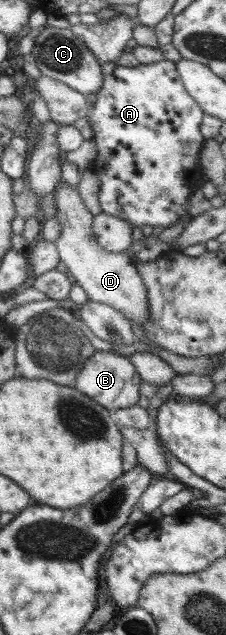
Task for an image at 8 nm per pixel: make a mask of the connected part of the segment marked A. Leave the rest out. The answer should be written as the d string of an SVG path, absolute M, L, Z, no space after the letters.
M167 59L159 62L151 62L149 64L139 64L135 67L126 67L117 64L112 74L105 75L101 88L95 93L95 105L91 109L88 117L88 122L93 129L93 142L97 146L97 156L93 162L93 169L101 180L100 189L98 192L99 202L103 212L111 214L117 218L121 218L129 222L134 227L141 228L142 225L147 225L158 230L164 230L181 219L182 216L187 215L187 200L189 196L197 187L198 181L203 175L202 168L199 162L199 152L203 148L205 138L200 131L203 115L205 112L189 96L185 86L181 82L181 77L177 72L176 63Z

